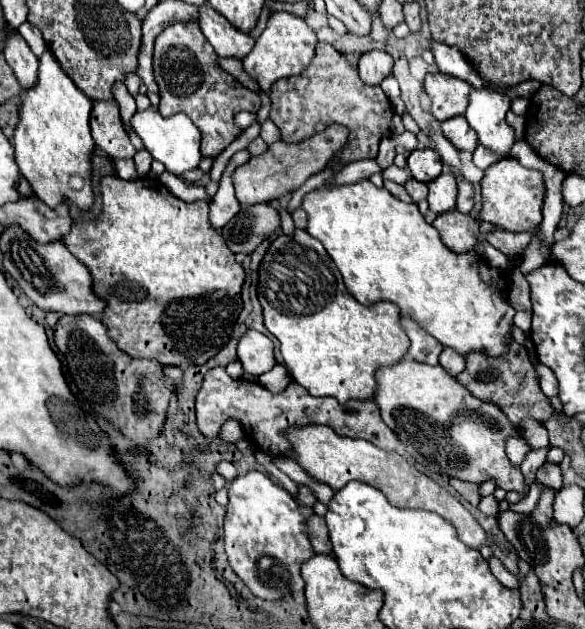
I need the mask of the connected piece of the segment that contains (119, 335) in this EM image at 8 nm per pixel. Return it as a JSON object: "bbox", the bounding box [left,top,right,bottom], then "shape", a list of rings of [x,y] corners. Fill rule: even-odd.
{"bbox":[64,176,244,366],"shape":[[[106,176],[102,178],[102,196],[104,196],[104,212],[92,220],[92,222],[74,222],[72,230],[68,236],[64,236],[64,244],[66,248],[82,262],[90,268],[92,278],[94,278],[94,292],[98,296],[102,296],[108,302],[108,308],[102,314],[102,322],[106,324],[110,338],[118,344],[118,348],[122,352],[126,352],[130,358],[152,358],[158,360],[160,364],[172,364],[172,366],[180,366],[180,364],[206,364],[210,358],[214,358],[230,340],[232,328],[242,312],[242,286],[244,286],[244,268],[242,264],[236,262],[234,252],[230,252],[230,248],[226,246],[224,238],[210,226],[208,220],[208,202],[182,202],[180,198],[176,198],[174,194],[170,194],[170,190],[160,182],[160,180],[120,180],[118,176]]]}

